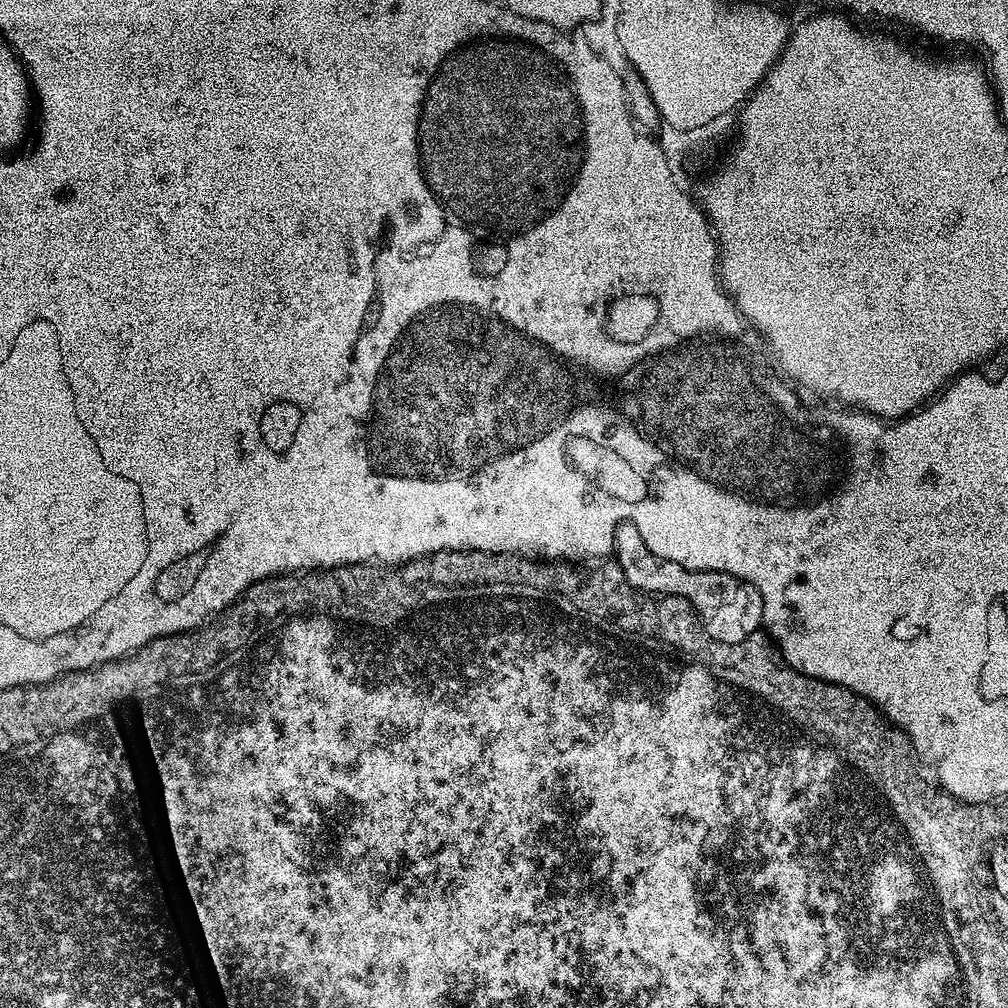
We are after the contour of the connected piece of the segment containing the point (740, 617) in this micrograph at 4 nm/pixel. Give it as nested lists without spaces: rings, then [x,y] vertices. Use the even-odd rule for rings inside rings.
[[[620,524],[616,528],[614,562],[626,574],[626,582],[639,592],[658,596],[681,596],[692,603],[705,621],[721,620],[728,624],[728,632],[716,632],[714,639],[723,644],[741,644],[761,631],[764,623],[764,595],[750,582],[725,572],[690,570],[673,560],[655,556],[648,549],[648,541],[638,524]]]

